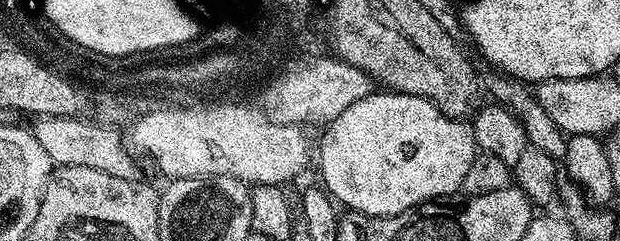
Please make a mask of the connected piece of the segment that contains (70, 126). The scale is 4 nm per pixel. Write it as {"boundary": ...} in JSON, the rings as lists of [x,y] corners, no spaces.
{"boundary":[[[57,117],[36,118],[32,122],[31,130],[43,150],[47,151],[48,158],[53,161],[54,166],[91,167],[95,171],[103,171],[107,175],[115,175],[119,179],[128,181],[138,176],[137,165],[132,161],[134,158],[127,152],[126,142],[120,132],[95,129],[89,125],[78,124],[76,119]]]}

